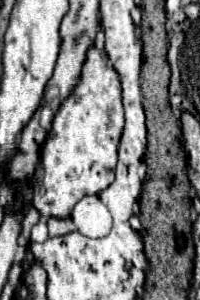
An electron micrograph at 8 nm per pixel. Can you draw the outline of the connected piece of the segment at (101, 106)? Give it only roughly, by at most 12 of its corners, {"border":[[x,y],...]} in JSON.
{"border":[[92,45],[40,147],[32,207],[70,217],[114,181],[122,83]]}

